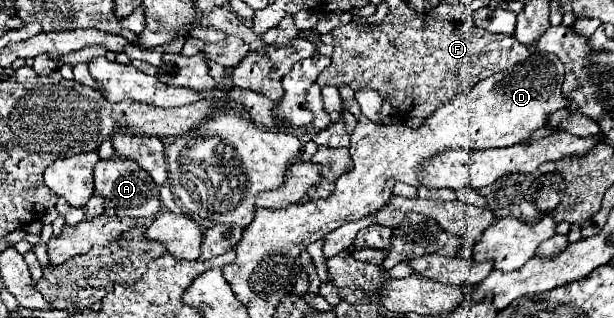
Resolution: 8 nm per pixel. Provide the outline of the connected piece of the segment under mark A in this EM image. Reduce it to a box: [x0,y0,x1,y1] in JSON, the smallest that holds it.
[95,158,161,218]

